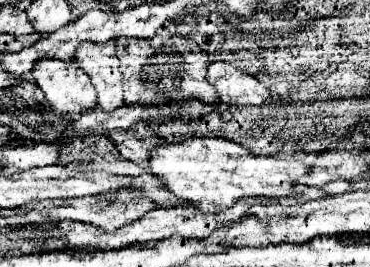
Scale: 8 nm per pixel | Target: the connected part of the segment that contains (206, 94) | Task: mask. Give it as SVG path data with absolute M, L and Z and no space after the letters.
M161 29L155 37L151 39L121 39L117 41L117 57L121 61L121 73L123 73L123 89L125 89L125 105L143 105L143 107L159 107L159 105L169 105L169 103L179 103L179 101L189 101L197 99L205 105L217 105L217 93L211 89L211 85L205 79L209 59L205 51L191 51L193 43L191 39L165 31Z

